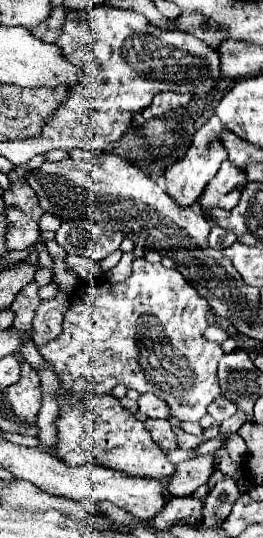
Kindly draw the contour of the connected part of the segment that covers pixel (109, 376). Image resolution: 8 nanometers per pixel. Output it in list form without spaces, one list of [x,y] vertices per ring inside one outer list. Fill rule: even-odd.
[[[145,258],[133,262],[133,276],[129,280],[121,284],[99,284],[99,280],[93,280],[85,282],[77,292],[79,294],[75,294],[73,306],[65,314],[63,332],[55,340],[49,340],[39,348],[49,366],[59,372],[63,388],[67,388],[69,392],[111,392],[117,384],[137,386],[139,392],[151,390],[155,396],[165,400],[175,420],[199,422],[207,414],[207,406],[221,394],[217,380],[217,362],[223,356],[223,350],[219,344],[209,342],[201,336],[201,332],[209,326],[209,302],[201,298],[177,270],[169,270],[161,264],[149,264]],[[165,348],[175,350],[175,368],[165,368]]]

